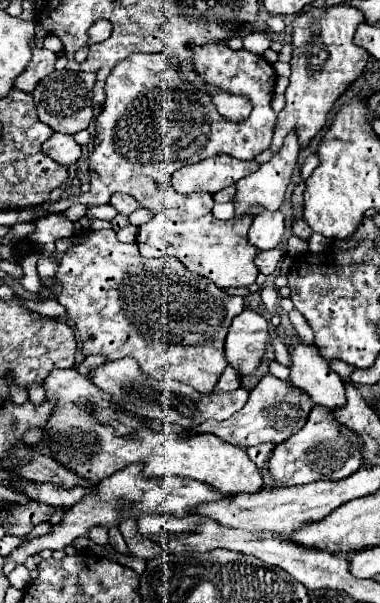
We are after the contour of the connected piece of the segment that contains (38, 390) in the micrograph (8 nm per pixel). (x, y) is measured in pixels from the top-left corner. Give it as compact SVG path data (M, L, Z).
M32 384L27 388L28 400L35 406L40 405L45 400L45 390L42 385Z

